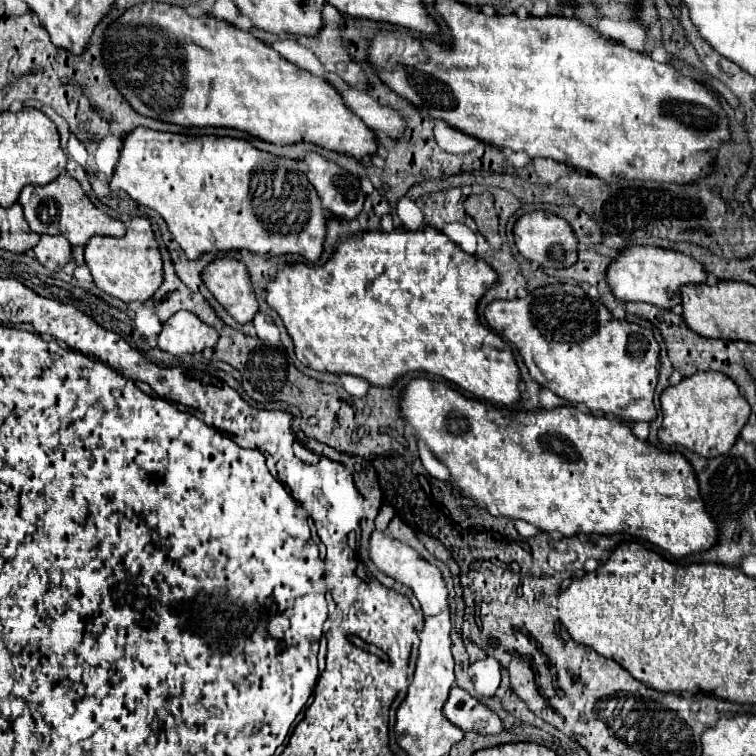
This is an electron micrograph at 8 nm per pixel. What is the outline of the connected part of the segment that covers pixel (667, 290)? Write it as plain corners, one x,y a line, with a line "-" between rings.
628,246
618,252
618,256
610,262
606,268
606,284
612,290
614,298
620,302
646,302
654,304
658,308
672,308
674,304
680,304
680,286
682,284
702,284
706,282
706,272
704,268
690,256
666,248
656,248
656,246

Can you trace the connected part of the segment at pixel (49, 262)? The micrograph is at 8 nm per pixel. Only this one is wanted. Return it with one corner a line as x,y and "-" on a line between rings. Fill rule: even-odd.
40,236
40,242
34,246
38,262
48,270
60,270
72,256
72,246
66,238
60,236

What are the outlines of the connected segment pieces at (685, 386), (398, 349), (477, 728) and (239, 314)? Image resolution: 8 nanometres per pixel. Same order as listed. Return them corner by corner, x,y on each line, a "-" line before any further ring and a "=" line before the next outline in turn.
698,372
690,378
682,378
680,384
660,394
660,408
664,420
658,430
658,440
664,446
684,446
702,458
726,454
750,416
750,406
738,392
738,386
720,372
=
426,226
422,230
392,230
392,232
382,232
382,230
368,230
362,234
354,234
348,236
344,242
340,242
334,250
334,254
330,256
330,260
322,266
306,266
306,264
290,264
288,268
276,272
276,276
272,280
266,282
266,302
268,306
272,306
278,316
282,318
294,348
296,348
296,358
304,364
310,366
314,370
322,370
322,372
334,372
334,374
354,374
360,376
364,380
368,380
374,386
390,386
396,378
400,378
406,372
418,370
418,372
430,372
436,376
444,376
450,382
458,384
460,388
472,392
478,398
484,400
492,400
498,404
512,404
518,400
518,366
514,362
510,344
504,342
498,334
490,332
486,326
480,324
478,314
476,314
476,304
480,300
480,296
486,292
486,288
490,288
496,282
496,272
484,262
478,260
472,254
466,254
462,248
458,248
448,236
444,236
440,230
436,230
434,226
=
454,686
450,690
450,696
444,704
444,716
464,732
478,732
478,734
500,734
504,730
502,720
492,712
488,706
480,704
476,698
472,698
466,690
=
216,258
202,270
200,278
236,322
252,322
258,312
258,302
242,262
234,258

